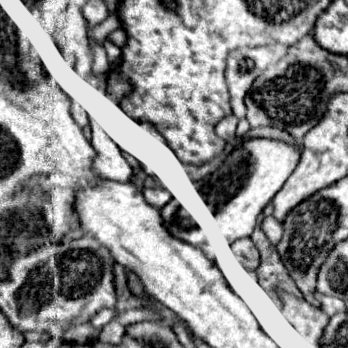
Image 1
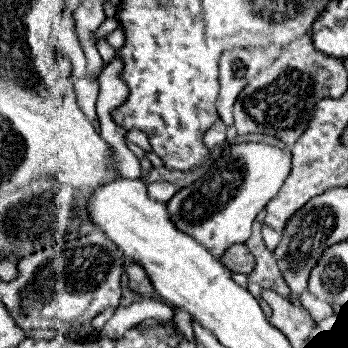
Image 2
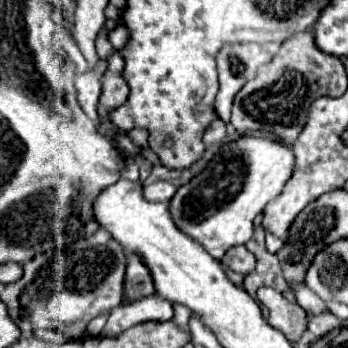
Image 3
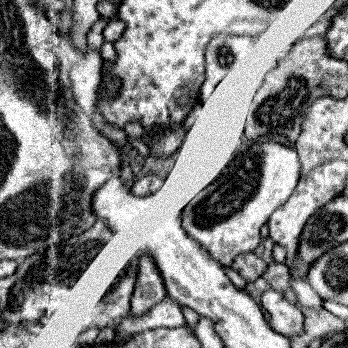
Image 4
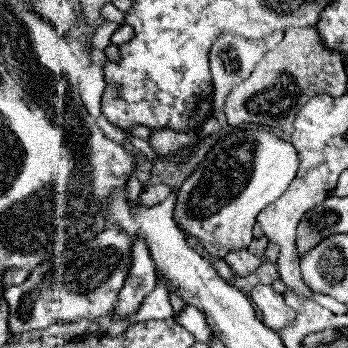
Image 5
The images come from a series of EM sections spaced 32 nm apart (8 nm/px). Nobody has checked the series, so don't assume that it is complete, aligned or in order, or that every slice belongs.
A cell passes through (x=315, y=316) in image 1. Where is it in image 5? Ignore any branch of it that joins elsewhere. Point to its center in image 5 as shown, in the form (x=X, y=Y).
(x=276, y=314)

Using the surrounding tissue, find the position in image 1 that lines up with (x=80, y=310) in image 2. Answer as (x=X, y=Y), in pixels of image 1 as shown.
(x=77, y=313)

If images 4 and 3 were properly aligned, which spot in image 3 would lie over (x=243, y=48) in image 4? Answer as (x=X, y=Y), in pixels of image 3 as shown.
(x=251, y=54)

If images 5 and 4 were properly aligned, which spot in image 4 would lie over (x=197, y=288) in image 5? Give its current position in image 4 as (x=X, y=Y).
(x=206, y=295)

